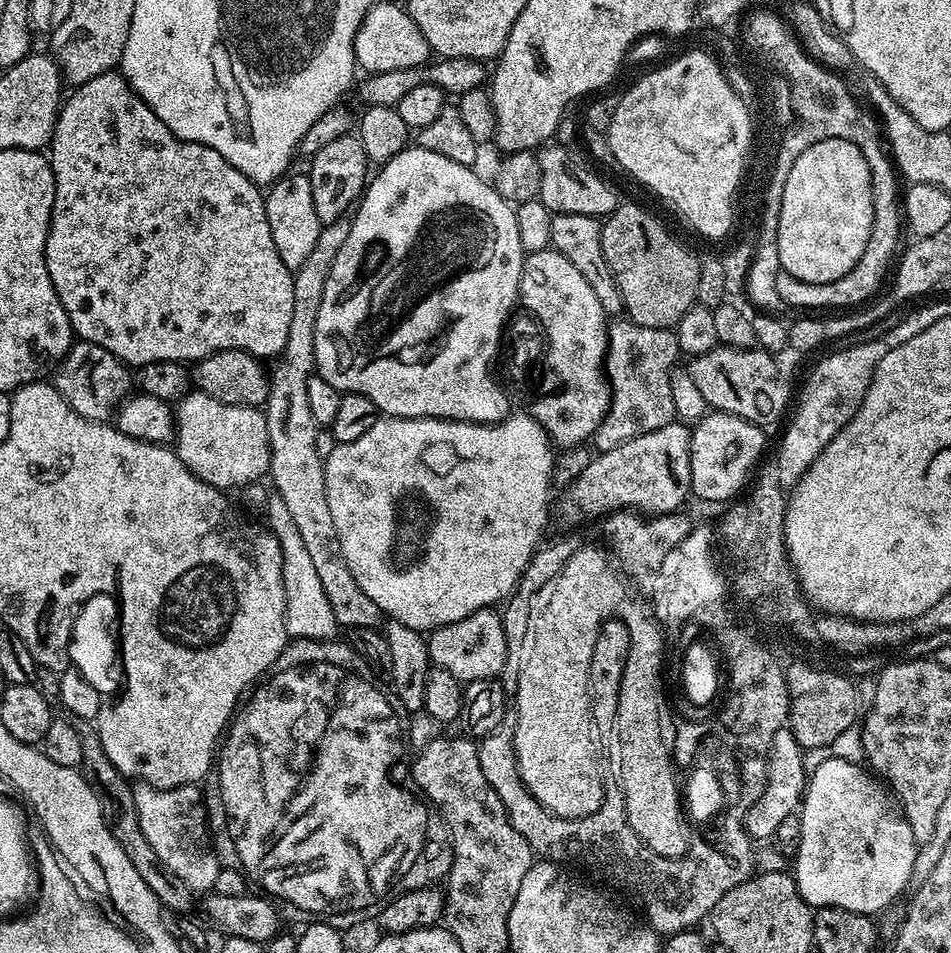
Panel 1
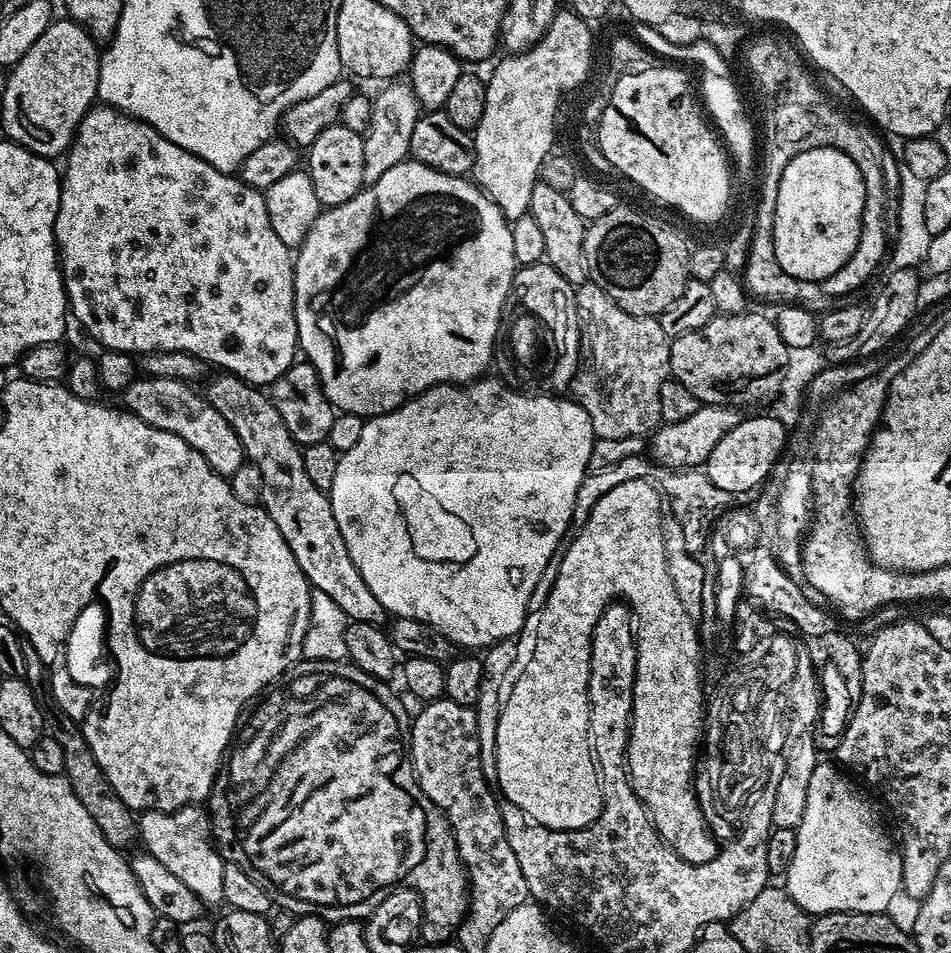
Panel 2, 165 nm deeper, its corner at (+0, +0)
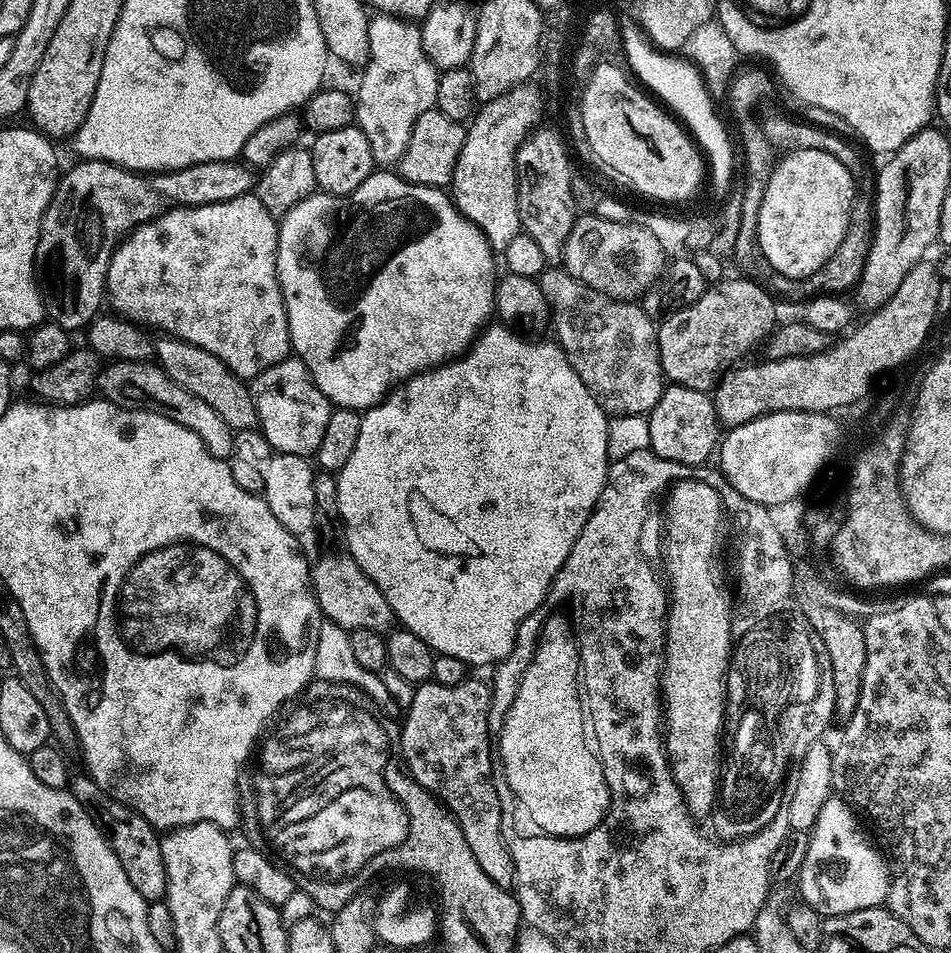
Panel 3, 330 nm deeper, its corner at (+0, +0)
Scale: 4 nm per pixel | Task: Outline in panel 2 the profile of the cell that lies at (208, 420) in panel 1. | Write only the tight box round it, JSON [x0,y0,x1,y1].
[122,378,246,478]

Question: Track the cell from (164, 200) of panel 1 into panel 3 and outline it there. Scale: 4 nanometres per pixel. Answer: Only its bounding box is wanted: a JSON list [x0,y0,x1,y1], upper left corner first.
[106,194,293,382]

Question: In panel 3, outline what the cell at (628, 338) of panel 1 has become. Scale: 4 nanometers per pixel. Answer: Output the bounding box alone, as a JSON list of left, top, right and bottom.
[538,266,666,416]

